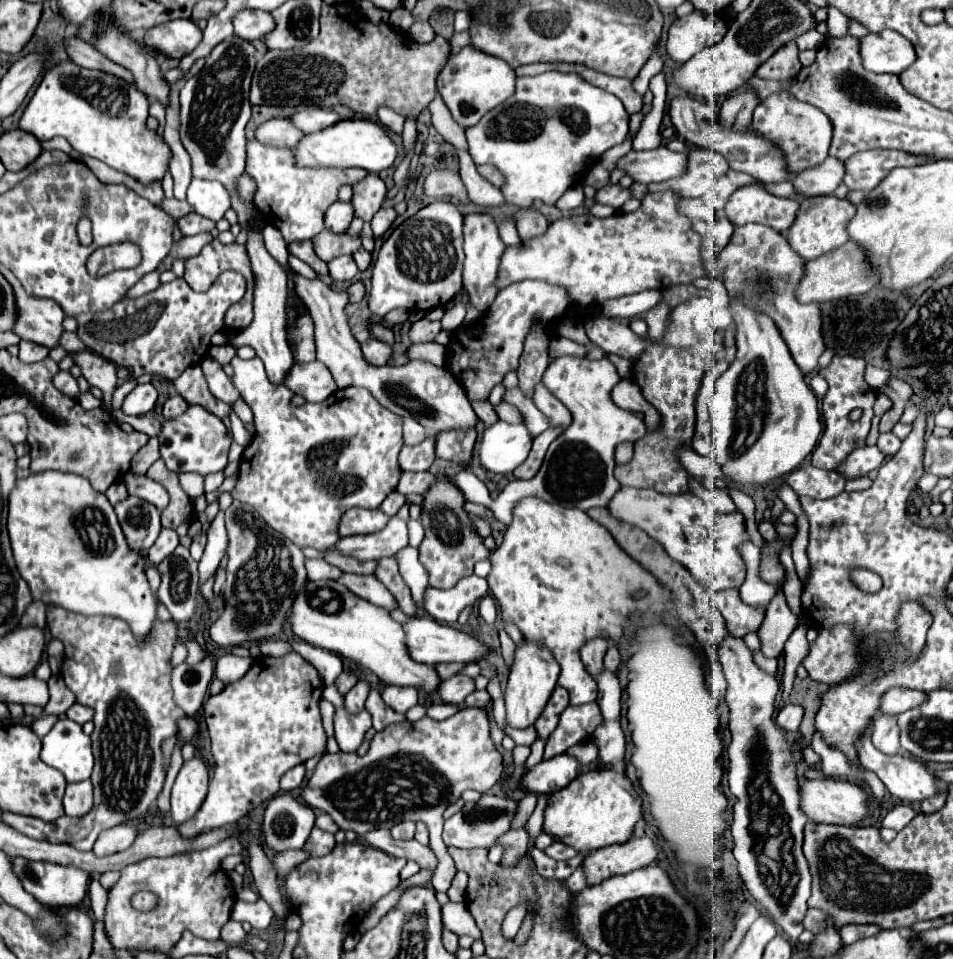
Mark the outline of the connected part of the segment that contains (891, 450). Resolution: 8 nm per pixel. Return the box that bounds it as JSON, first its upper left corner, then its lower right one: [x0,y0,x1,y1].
[877,431,901,457]

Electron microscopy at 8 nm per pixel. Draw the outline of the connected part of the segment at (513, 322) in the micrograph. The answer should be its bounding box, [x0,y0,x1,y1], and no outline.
[445,281,569,401]

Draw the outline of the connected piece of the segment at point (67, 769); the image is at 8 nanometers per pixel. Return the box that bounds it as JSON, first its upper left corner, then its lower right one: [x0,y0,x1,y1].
[41,719,93,783]

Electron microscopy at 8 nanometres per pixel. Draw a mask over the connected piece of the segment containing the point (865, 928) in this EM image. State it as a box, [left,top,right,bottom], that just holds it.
[841,925,881,943]

